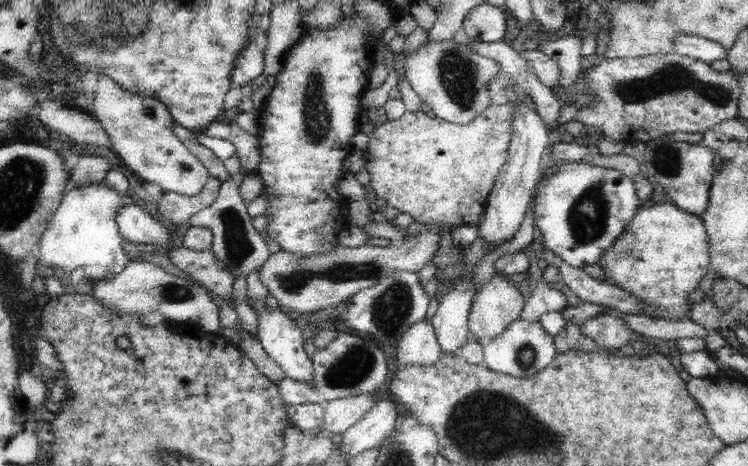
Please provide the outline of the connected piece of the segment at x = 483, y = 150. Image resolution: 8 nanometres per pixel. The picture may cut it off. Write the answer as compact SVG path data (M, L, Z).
M520 97L517 101L504 106L488 106L482 116L478 116L469 126L452 125L439 118L430 119L421 110L410 114L405 112L400 120L384 122L375 128L365 149L370 153L366 169L372 179L371 189L375 195L388 201L388 206L398 208L399 212L410 214L415 222L426 224L428 228L446 225L476 225L478 215L485 210L485 202L494 181L506 162L509 144L515 134L514 114L516 108L526 102Z

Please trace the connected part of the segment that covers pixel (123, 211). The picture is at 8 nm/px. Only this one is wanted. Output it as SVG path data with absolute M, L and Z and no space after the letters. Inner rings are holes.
M124 203L115 210L114 217L118 232L122 238L144 244L160 243L160 245L168 245L166 229L152 216L145 213L142 206L134 205L134 203Z

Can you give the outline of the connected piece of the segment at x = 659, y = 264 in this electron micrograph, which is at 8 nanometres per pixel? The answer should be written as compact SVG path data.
M656 203L651 206L638 207L631 221L615 238L615 241L604 250L597 262L603 270L604 283L608 283L637 298L641 304L640 315L652 320L691 320L690 312L695 304L692 292L700 290L700 284L710 272L710 255L707 245L707 234L703 219L680 210L674 203Z

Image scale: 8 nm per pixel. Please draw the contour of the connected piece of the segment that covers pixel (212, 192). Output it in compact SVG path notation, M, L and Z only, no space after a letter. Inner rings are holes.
M209 176L204 190L192 198L186 198L174 192L164 193L156 204L156 212L160 218L174 226L185 226L189 218L204 208L208 208L218 196L221 180Z

